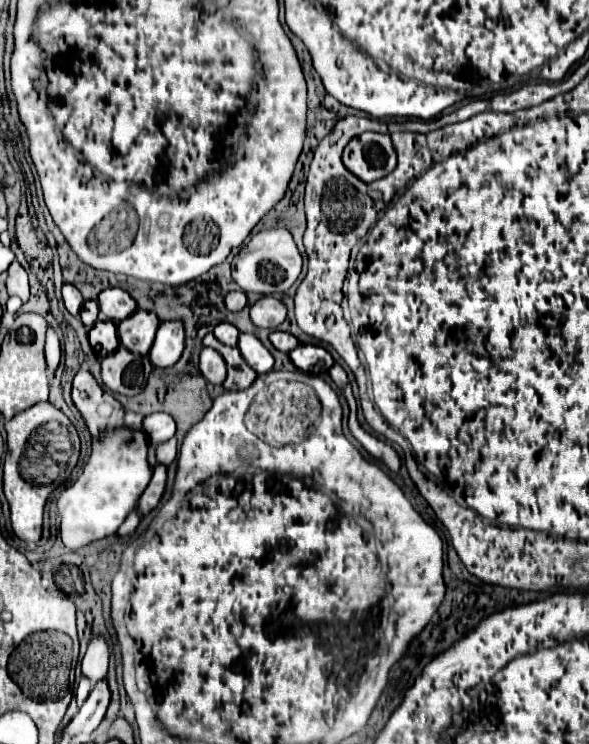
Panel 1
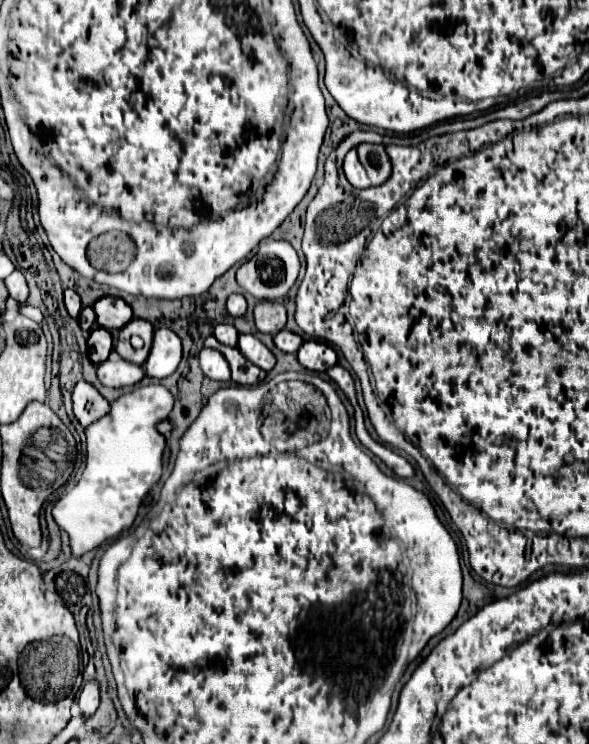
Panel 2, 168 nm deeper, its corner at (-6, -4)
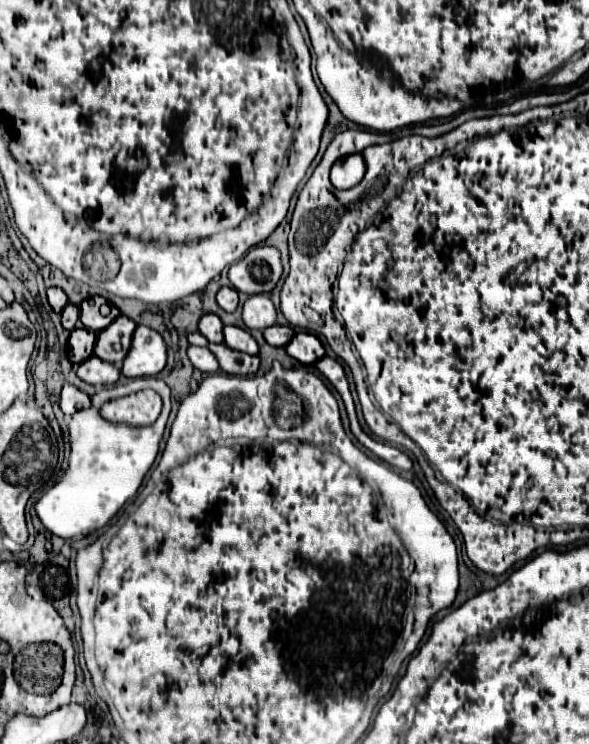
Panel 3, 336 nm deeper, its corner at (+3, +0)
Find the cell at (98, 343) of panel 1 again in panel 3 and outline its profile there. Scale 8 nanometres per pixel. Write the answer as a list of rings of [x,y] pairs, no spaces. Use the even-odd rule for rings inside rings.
[[[74,328],[68,338],[70,360],[76,364],[80,364],[82,360],[88,360],[92,356],[94,342],[96,342],[96,332],[90,332],[88,328]]]

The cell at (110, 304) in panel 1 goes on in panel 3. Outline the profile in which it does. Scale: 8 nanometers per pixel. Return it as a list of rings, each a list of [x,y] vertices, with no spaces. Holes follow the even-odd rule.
[[[90,296],[80,304],[80,322],[92,332],[100,332],[120,316],[120,310],[102,296]]]

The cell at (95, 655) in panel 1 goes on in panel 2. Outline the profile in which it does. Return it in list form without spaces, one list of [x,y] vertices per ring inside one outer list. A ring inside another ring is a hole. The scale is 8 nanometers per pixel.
[[[89,680],[85,686],[83,686],[83,692],[79,696],[79,710],[85,718],[91,718],[93,712],[97,710],[99,706],[99,686],[95,680]]]

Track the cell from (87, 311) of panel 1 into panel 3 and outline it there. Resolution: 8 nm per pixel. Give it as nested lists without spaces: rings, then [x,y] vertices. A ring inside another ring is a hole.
[[[66,304],[66,308],[62,310],[62,326],[66,330],[74,330],[78,326],[78,318],[80,318],[80,308],[76,304]]]

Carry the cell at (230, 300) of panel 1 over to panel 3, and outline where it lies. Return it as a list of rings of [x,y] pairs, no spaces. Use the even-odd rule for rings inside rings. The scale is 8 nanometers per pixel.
[[[230,286],[220,288],[216,300],[218,300],[218,306],[220,306],[222,310],[226,310],[226,312],[234,312],[236,306],[238,306],[238,292],[236,292],[234,288],[230,288]]]

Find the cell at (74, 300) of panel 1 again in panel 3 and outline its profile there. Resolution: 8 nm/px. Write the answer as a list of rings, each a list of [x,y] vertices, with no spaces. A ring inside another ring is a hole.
[[[48,288],[48,302],[54,308],[54,312],[62,312],[68,304],[68,296],[60,288]]]

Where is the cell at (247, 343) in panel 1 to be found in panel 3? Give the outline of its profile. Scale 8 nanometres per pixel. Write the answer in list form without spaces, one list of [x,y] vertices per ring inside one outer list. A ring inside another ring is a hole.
[[[224,326],[224,344],[232,350],[258,356],[256,340],[246,330],[242,330],[238,326]]]

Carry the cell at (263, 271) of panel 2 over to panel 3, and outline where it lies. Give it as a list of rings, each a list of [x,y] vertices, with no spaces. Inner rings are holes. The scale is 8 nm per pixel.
[[[268,244],[254,246],[244,258],[230,266],[228,278],[242,294],[270,294],[282,276],[280,250]]]

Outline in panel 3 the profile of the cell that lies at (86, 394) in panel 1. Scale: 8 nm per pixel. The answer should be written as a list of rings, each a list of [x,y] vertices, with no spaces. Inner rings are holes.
[[[66,382],[62,388],[62,396],[60,396],[60,408],[66,416],[72,416],[78,410],[90,408],[90,396]]]

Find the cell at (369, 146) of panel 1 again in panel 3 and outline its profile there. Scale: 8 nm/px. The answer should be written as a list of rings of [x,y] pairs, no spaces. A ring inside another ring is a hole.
[[[356,152],[350,156],[342,156],[340,160],[334,162],[332,172],[330,172],[330,180],[332,180],[334,188],[348,190],[348,188],[360,184],[364,174],[366,174],[364,156],[360,152]]]

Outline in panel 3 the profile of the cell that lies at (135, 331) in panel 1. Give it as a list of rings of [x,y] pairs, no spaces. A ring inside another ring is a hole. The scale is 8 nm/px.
[[[118,316],[108,328],[98,334],[98,346],[94,344],[94,354],[106,362],[120,364],[132,344],[132,334],[136,330],[136,322],[128,316]]]

